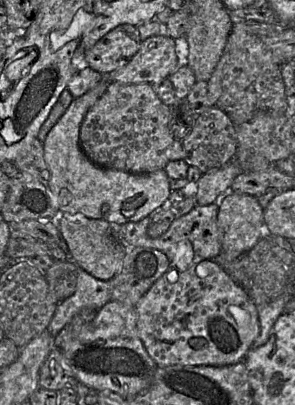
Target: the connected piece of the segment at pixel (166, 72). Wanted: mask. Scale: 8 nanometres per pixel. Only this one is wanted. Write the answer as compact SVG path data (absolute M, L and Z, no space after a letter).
M163 33L142 39L136 54L126 65L111 74L103 76L109 76L112 83L150 84L157 79L169 77L177 67L178 59L174 40L171 36Z

